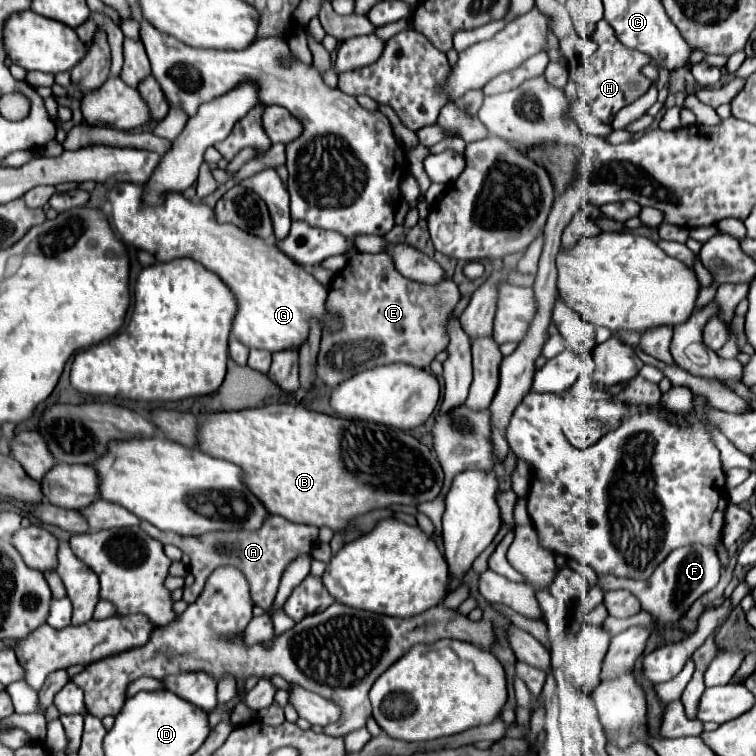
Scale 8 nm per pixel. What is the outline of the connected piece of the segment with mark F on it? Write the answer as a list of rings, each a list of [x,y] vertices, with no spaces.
[[[693,545],[669,553],[667,559],[653,571],[649,579],[635,581],[635,579],[619,579],[615,575],[603,575],[599,587],[603,591],[629,589],[641,601],[645,611],[655,619],[657,625],[673,625],[687,613],[687,609],[693,605],[695,599],[699,599],[703,593],[707,593],[717,585],[719,571],[721,571],[721,563],[717,555],[713,555],[713,551],[709,551],[707,547]]]

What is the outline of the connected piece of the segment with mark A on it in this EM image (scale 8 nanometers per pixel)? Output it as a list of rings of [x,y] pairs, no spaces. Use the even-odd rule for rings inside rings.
[[[267,515],[263,525],[257,531],[211,531],[211,533],[203,533],[199,537],[189,537],[189,535],[177,535],[177,533],[165,533],[159,531],[157,527],[153,527],[147,521],[141,521],[139,527],[149,533],[153,539],[161,541],[161,543],[171,543],[175,547],[179,547],[185,555],[189,555],[191,565],[189,571],[195,577],[195,583],[191,587],[185,587],[183,591],[183,599],[187,603],[193,603],[199,595],[201,589],[207,581],[207,577],[217,569],[217,567],[225,567],[231,565],[235,569],[239,569],[251,589],[251,599],[255,605],[263,607],[265,611],[273,605],[273,599],[277,595],[277,587],[281,581],[281,575],[285,571],[285,567],[301,553],[311,553],[313,543],[317,541],[317,527],[311,525],[297,525],[297,523],[289,523],[287,519],[281,519],[277,515]]]

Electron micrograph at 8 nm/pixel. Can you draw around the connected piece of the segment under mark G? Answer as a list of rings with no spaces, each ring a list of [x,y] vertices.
[[[119,183],[115,191],[109,193],[109,203],[113,205],[113,225],[121,239],[127,245],[137,249],[145,249],[157,257],[157,261],[173,261],[181,257],[189,257],[201,263],[205,269],[219,275],[225,285],[235,293],[239,303],[239,313],[233,323],[233,337],[239,339],[249,349],[265,349],[269,353],[299,349],[309,337],[311,319],[315,319],[321,331],[339,331],[343,327],[343,319],[327,307],[327,287],[321,285],[305,267],[289,259],[273,241],[263,241],[255,235],[249,235],[233,225],[217,225],[213,209],[205,203],[191,203],[181,193],[169,193],[165,203],[159,207],[143,207],[143,187],[131,183]]]

